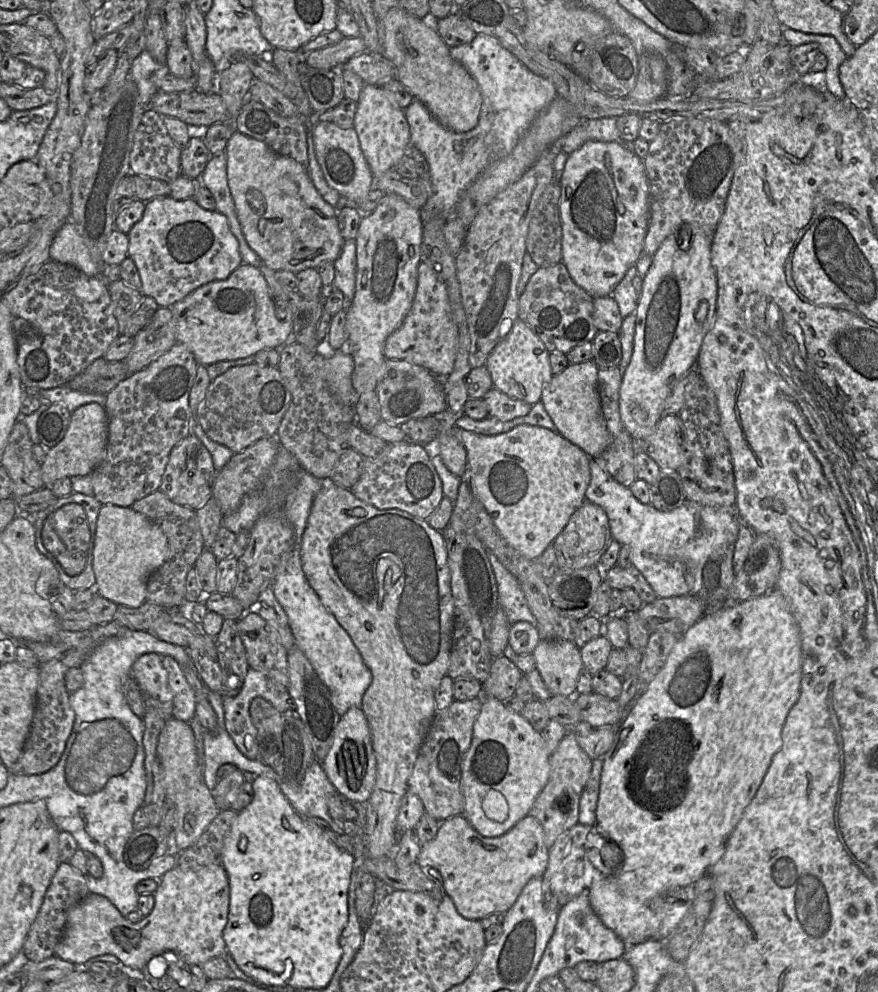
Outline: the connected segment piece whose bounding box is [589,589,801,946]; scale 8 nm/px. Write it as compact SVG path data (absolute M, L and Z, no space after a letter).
M773 589L762 596L739 602L732 607L728 607L724 610L719 610L718 612L706 614L700 620L698 620L694 625L692 625L685 633L679 635L678 640L674 645L673 649L671 650L663 668L650 682L645 692L641 696L638 696L635 699L626 717L622 720L622 722L618 725L618 727L614 727L616 735L614 738L613 745L602 758L603 768L601 772L599 798L596 808L596 826L599 828L599 830L601 830L601 832L607 835L613 841L613 843L615 843L619 847L619 852L622 857L622 862L620 867L615 871L614 874L610 876L605 876L604 878L597 878L594 880L593 884L589 888L589 901L592 909L600 918L600 920L603 922L603 924L607 928L615 932L615 934L621 940L623 940L626 943L626 945L628 946L635 945L653 938L653 928L654 928L653 902L656 901L656 899L661 897L663 893L669 890L673 890L674 888L685 887L687 885L694 885L694 883L702 875L704 875L707 872L707 870L709 870L712 866L714 866L723 855L727 847L727 842L733 830L737 826L744 811L754 798L774 754L777 752L777 750L781 745L781 732L783 724L788 712L798 699L800 691L800 681L801 681L801 638L800 638L799 628L795 621L795 618L793 617L792 613L789 610L786 599L780 592Z

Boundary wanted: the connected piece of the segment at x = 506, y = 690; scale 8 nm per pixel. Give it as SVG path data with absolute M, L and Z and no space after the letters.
M504 655L491 663L489 676L482 683L481 697L494 697L502 702L515 695L523 673Z

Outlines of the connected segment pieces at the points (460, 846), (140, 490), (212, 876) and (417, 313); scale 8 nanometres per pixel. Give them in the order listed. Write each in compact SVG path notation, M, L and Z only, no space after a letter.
M464 815L453 816L439 823L435 838L421 846L417 858L423 873L444 889L458 913L468 920L506 913L528 881L544 875L548 861L543 828L531 815L498 837L483 837Z
M176 343L158 359L139 372L129 375L106 394L106 453L103 461L91 473L94 497L102 505L131 507L136 501L160 489L171 450L190 435L192 412L189 407L189 394L198 365L193 353L184 344Z
M211 864L191 869L175 866L167 871L154 892L155 905L152 912L140 922L132 923L124 917L105 896L90 893L81 902L70 908L66 917L63 935L57 944L54 955L75 965L85 964L92 958L113 954L127 972L141 972L153 957L165 952L174 953L188 964L202 965L214 957L224 957L227 952L223 932L228 921L230 885L223 865Z
M427 261L418 266L418 282L412 307L403 323L391 333L384 345L386 359L400 359L424 367L438 378L447 378L454 369L458 347L455 324L447 289Z

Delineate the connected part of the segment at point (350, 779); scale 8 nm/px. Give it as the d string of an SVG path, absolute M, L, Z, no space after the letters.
M352 707L340 717L331 748L322 768L337 791L354 802L366 802L376 783L377 763L372 749L371 733L362 708Z

